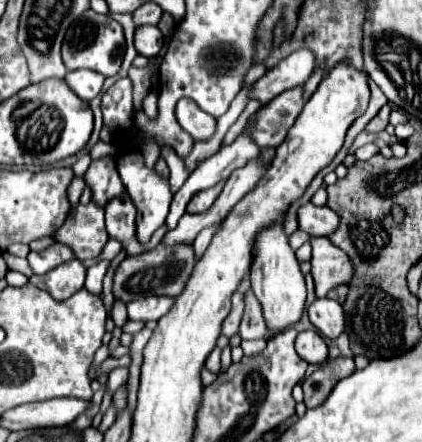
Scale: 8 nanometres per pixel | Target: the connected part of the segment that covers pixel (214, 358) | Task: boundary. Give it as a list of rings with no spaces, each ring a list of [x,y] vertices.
[[[215,346],[213,350],[211,350],[211,354],[207,356],[207,360],[205,360],[205,366],[211,370],[211,372],[219,372],[221,370],[221,348],[219,346]]]

